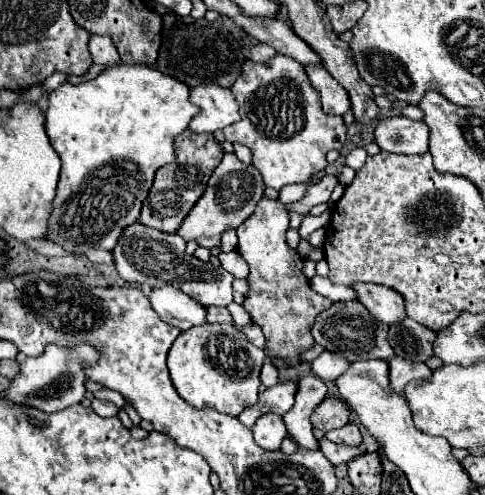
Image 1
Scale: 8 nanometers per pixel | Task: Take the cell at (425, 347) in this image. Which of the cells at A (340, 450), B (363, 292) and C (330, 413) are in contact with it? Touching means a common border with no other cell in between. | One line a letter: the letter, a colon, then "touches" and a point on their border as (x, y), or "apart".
A: apart
B: touches (399, 321)
C: apart

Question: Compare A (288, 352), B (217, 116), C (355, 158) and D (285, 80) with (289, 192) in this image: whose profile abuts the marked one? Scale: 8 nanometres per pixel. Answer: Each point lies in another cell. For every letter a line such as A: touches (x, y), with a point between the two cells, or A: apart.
A: touches (281, 203)
B: apart
C: apart
D: touches (301, 181)

